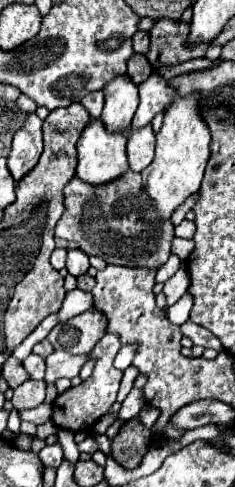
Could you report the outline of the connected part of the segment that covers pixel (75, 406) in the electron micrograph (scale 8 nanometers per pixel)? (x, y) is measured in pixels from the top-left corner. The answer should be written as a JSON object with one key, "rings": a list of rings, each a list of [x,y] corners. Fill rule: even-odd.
{"rings":[[[106,333],[94,347],[92,355],[96,359],[96,367],[94,367],[94,373],[92,377],[88,377],[86,381],[82,381],[78,387],[72,387],[64,393],[60,393],[54,403],[52,403],[52,423],[60,429],[68,429],[68,431],[90,431],[94,427],[94,423],[106,415],[112,407],[112,403],[116,401],[116,393],[118,393],[118,387],[120,387],[120,381],[122,381],[122,371],[118,371],[112,363],[114,363],[114,357],[120,349],[120,341],[116,335],[112,333]]]}

